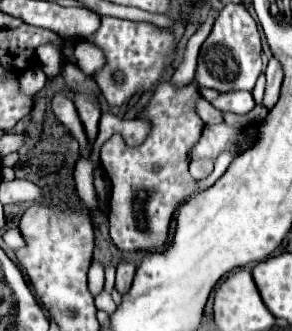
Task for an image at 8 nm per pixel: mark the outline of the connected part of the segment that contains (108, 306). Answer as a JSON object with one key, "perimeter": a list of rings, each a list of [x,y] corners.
{"perimeter":[[[101,292],[97,298],[95,298],[95,306],[99,308],[99,310],[103,310],[103,312],[107,312],[107,314],[111,314],[111,312],[115,312],[115,302],[113,302],[113,298],[111,298],[111,294],[107,294],[107,292]]]}

